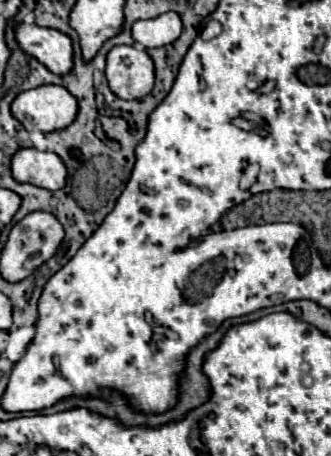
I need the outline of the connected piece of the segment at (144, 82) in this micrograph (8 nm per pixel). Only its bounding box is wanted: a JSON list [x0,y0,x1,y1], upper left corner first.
[106,45,154,99]

